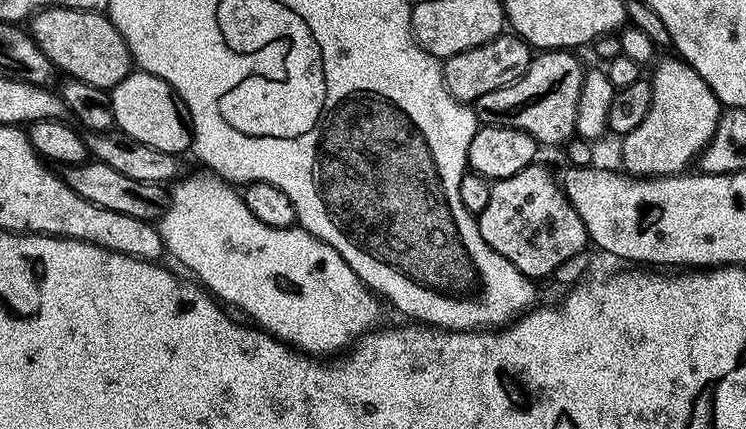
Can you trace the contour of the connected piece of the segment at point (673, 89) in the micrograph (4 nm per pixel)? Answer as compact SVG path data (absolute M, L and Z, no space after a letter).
M679 58L664 60L650 74L652 97L649 112L636 129L626 133L619 141L620 160L624 163L623 171L637 178L654 176L675 176L683 173L688 163L695 161L704 147L712 141L716 133L716 125L720 122L722 105L716 95L706 86L706 82L690 65Z

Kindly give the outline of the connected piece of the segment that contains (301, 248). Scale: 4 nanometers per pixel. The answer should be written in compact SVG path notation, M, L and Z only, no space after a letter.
M207 175L177 179L171 185L173 188L170 188L168 207L158 221L158 227L167 255L185 264L193 272L191 275L217 301L223 302L229 309L237 308L245 312L253 325L283 340L285 344L320 358L327 357L327 352L339 353L347 349L353 341L381 323L381 301L367 284L362 283L358 274L354 274L338 250L299 226L275 228L266 226L266 222L258 222L258 218L246 210L243 195L231 183L215 175Z

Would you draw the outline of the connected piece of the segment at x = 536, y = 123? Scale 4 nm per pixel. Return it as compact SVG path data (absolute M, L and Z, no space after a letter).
M544 50L533 55L530 66L520 79L474 101L474 111L481 125L497 124L517 128L530 134L537 145L560 144L573 139L576 130L578 98L584 81L585 65L580 65L579 55L568 50Z

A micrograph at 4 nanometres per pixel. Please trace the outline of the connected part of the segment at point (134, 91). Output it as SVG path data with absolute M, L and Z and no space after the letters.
M133 70L110 89L115 127L159 152L181 154L192 146L192 130L172 87L162 78L143 70Z

